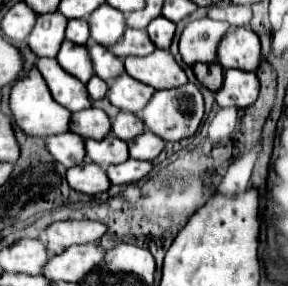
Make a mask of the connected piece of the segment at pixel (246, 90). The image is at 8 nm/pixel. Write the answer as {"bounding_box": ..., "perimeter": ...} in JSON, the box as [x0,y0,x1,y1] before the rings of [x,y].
{"bounding_box":[215,69,259,107],"perimeter":[[[229,69],[223,77],[223,87],[215,93],[219,107],[249,107],[259,95],[259,79],[255,73]]]}

